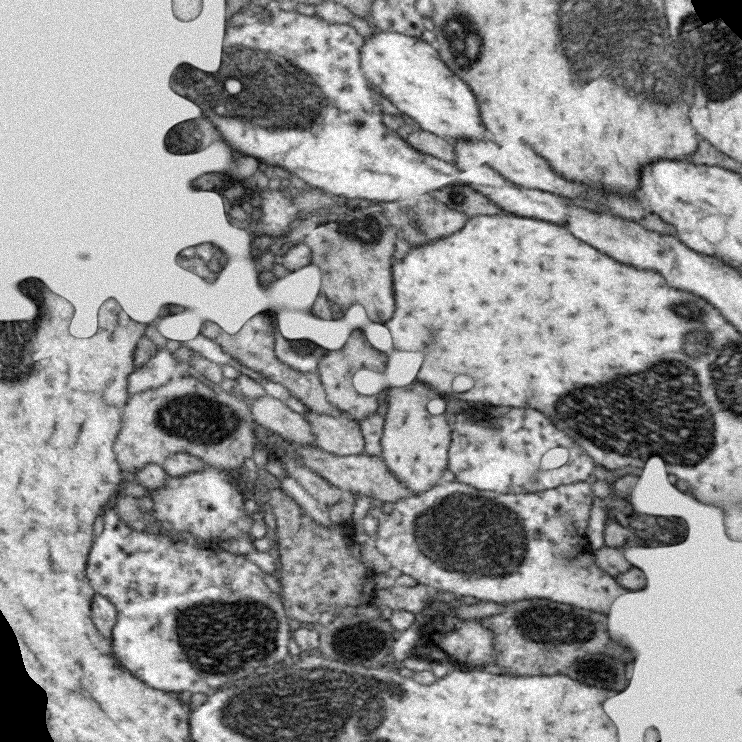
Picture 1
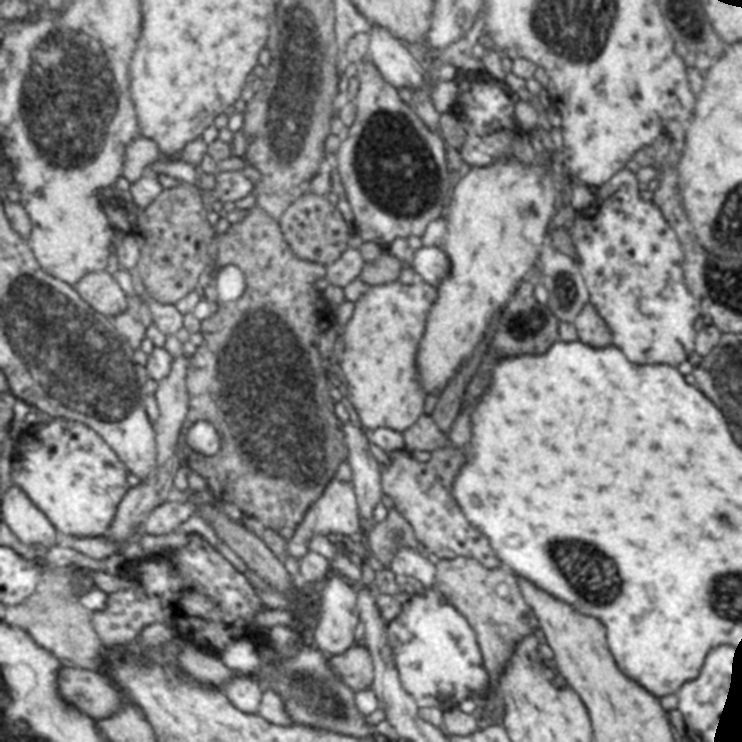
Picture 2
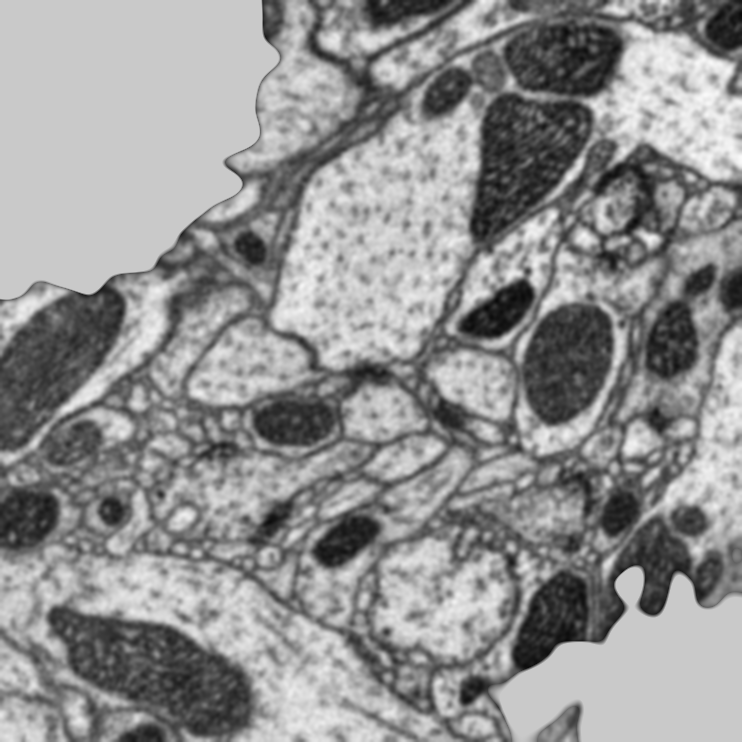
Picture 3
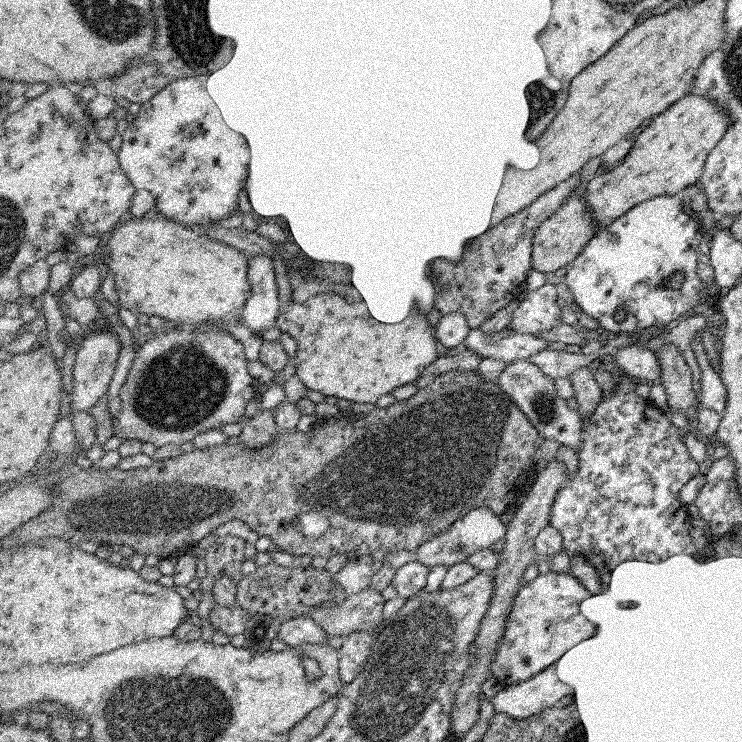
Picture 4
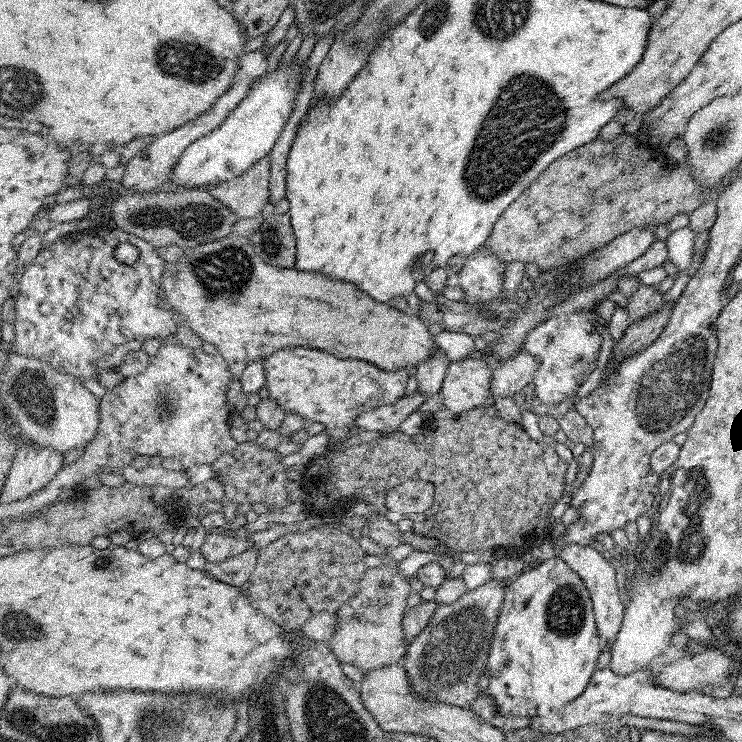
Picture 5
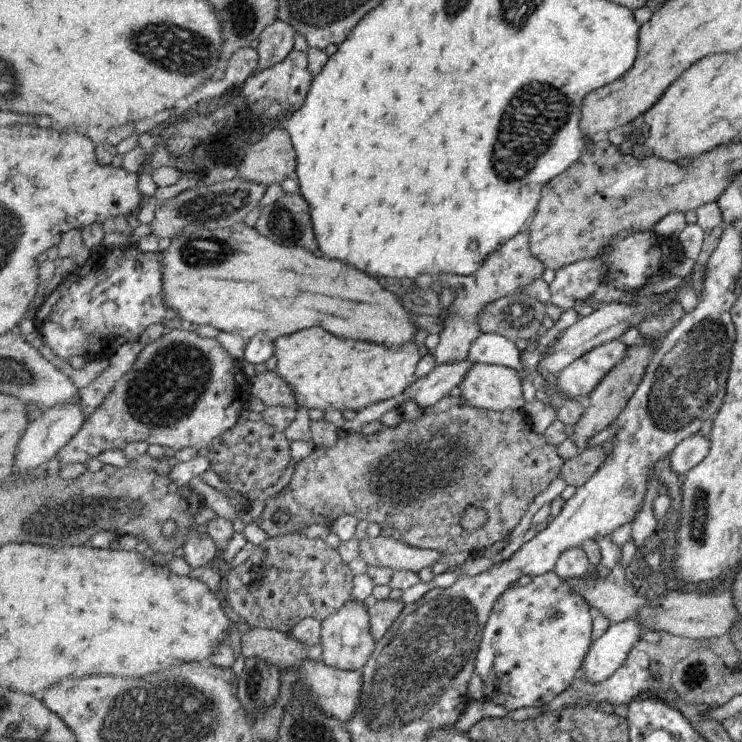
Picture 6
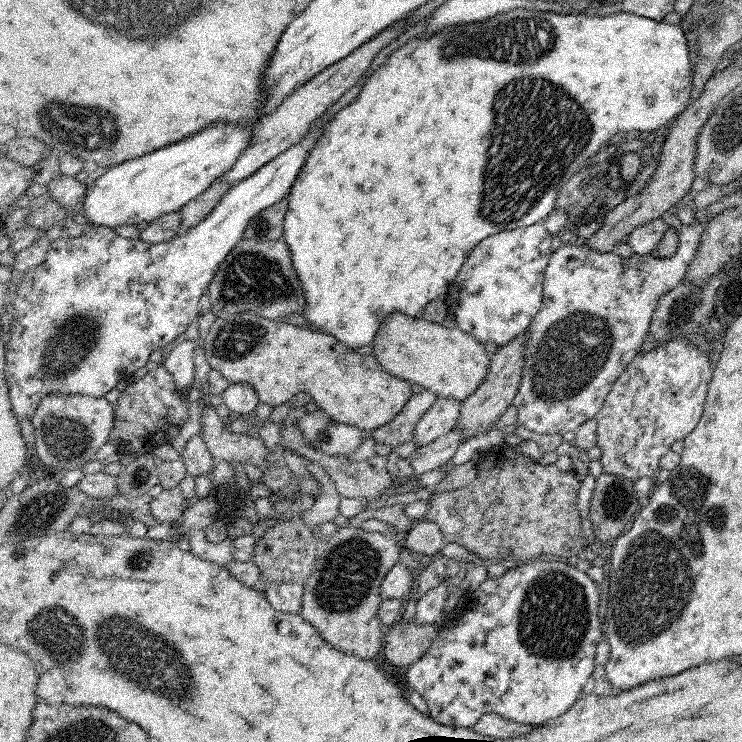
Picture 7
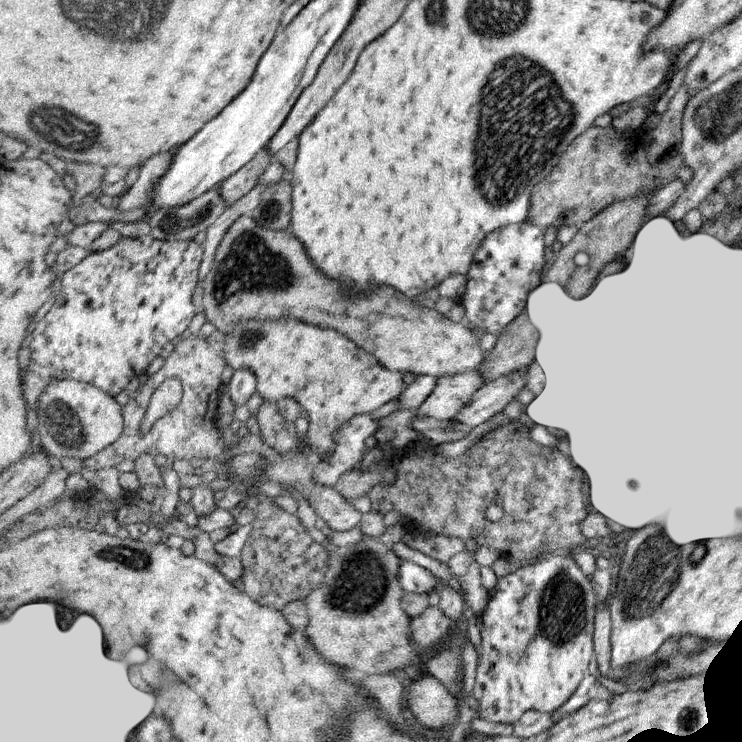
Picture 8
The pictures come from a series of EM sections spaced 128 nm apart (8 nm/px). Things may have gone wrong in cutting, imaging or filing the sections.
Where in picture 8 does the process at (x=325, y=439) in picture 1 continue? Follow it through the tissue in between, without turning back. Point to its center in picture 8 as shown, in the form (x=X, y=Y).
(x=453, y=391)

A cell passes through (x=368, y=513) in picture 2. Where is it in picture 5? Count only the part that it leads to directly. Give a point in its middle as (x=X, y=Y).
(x=390, y=417)

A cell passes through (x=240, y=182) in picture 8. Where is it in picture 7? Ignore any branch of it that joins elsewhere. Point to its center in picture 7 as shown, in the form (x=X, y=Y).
(x=194, y=214)

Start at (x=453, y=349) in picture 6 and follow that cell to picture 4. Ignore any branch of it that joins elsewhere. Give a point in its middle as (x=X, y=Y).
(x=490, y=272)

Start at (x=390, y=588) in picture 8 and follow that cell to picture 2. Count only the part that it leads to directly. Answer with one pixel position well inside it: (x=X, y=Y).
(x=100, y=292)

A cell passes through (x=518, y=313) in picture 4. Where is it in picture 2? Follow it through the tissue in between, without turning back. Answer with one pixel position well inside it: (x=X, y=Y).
(x=408, y=564)

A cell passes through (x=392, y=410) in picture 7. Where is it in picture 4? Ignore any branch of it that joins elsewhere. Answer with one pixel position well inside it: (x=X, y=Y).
(x=361, y=351)

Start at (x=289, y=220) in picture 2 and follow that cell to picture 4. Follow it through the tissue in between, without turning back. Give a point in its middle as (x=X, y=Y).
(x=262, y=429)

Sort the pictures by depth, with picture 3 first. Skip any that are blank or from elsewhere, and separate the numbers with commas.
3, 1, 7, 8, 5, 6, 2, 4

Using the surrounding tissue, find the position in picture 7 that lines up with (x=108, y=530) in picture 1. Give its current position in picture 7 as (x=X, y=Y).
(x=408, y=687)

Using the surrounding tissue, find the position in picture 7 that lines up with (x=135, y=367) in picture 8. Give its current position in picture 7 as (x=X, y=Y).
(x=125, y=365)

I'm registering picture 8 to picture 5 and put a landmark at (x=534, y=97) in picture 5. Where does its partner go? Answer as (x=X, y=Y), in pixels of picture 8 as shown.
(x=532, y=83)

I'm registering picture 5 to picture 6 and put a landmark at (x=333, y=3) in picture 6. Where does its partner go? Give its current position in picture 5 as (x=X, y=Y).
(x=321, y=13)

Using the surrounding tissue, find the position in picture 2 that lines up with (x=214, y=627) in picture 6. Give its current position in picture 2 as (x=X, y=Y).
(x=151, y=163)

